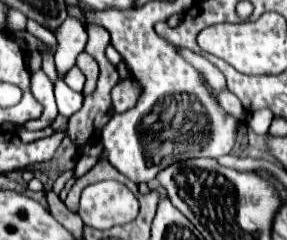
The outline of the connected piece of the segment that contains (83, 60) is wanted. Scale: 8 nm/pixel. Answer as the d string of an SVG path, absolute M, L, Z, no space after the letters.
M82 52L82 54L78 56L76 64L78 64L78 68L86 74L86 86L84 86L82 94L84 94L84 96L90 96L90 94L96 90L96 80L98 80L98 64L96 64L96 60L94 60L88 52Z

